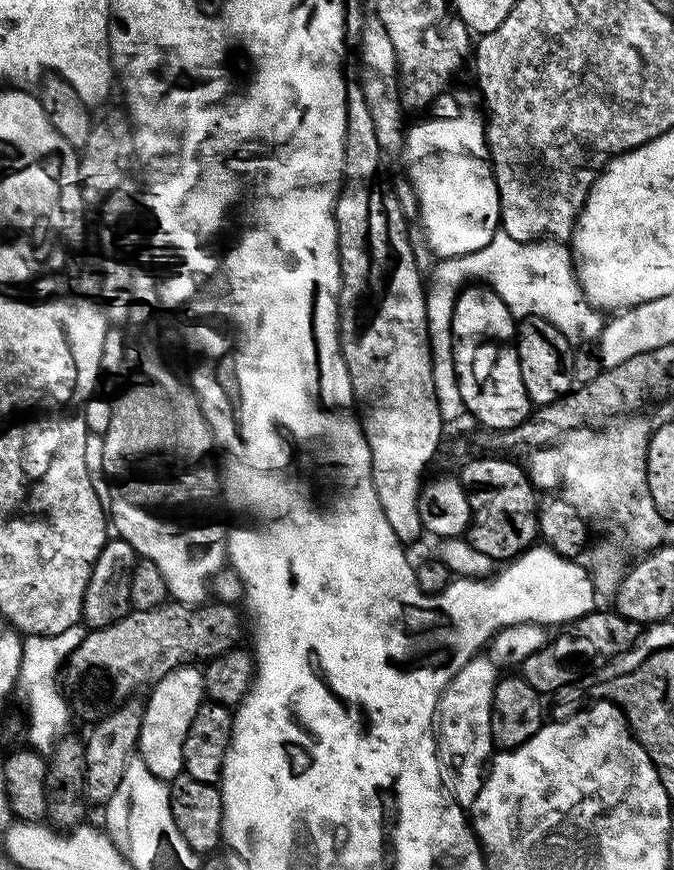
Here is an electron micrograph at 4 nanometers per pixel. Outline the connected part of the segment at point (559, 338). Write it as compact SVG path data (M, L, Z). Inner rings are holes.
M529 314L524 321L521 319L516 326L514 343L522 370L522 382L526 386L529 401L536 406L553 404L564 393L571 392L574 387L572 379L574 348L573 345L568 345L567 338L559 330L561 331L553 321L535 314Z

